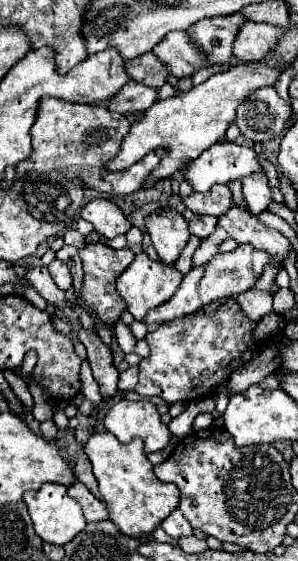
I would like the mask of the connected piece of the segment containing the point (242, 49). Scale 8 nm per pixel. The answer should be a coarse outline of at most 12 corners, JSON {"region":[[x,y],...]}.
{"region":[[246,22],[234,56],[262,60],[282,38],[274,24]]}

